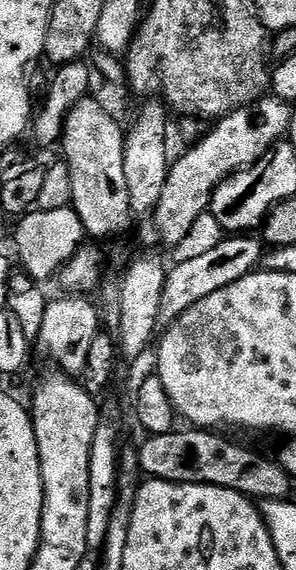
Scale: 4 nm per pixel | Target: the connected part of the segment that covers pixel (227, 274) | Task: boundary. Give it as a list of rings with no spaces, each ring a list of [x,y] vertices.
[[[234,236],[225,238],[218,246],[201,257],[187,262],[175,263],[168,271],[163,286],[162,306],[159,307],[158,324],[167,326],[210,294],[217,293],[228,285],[255,271],[263,259],[264,246],[259,239],[252,236]]]

